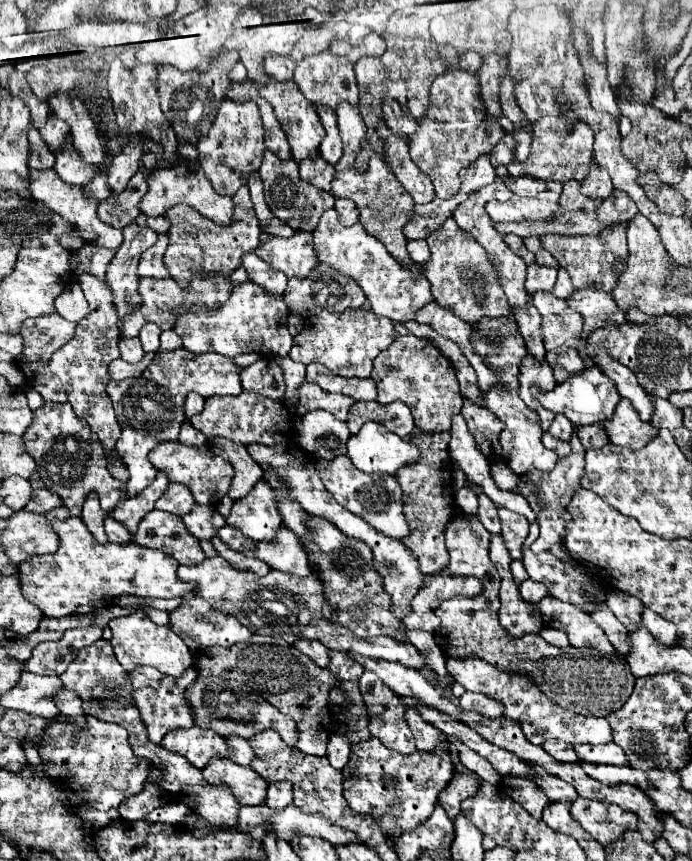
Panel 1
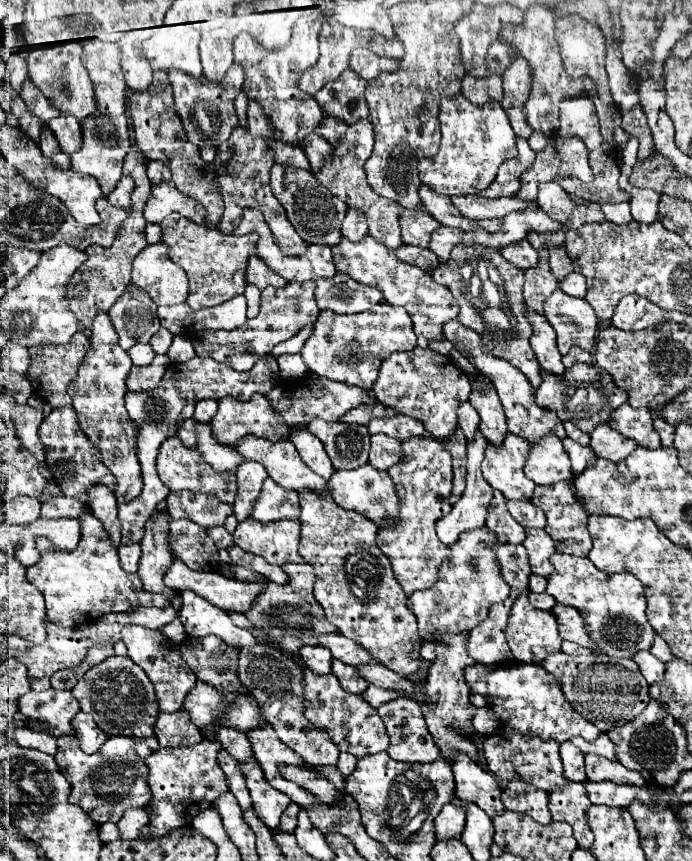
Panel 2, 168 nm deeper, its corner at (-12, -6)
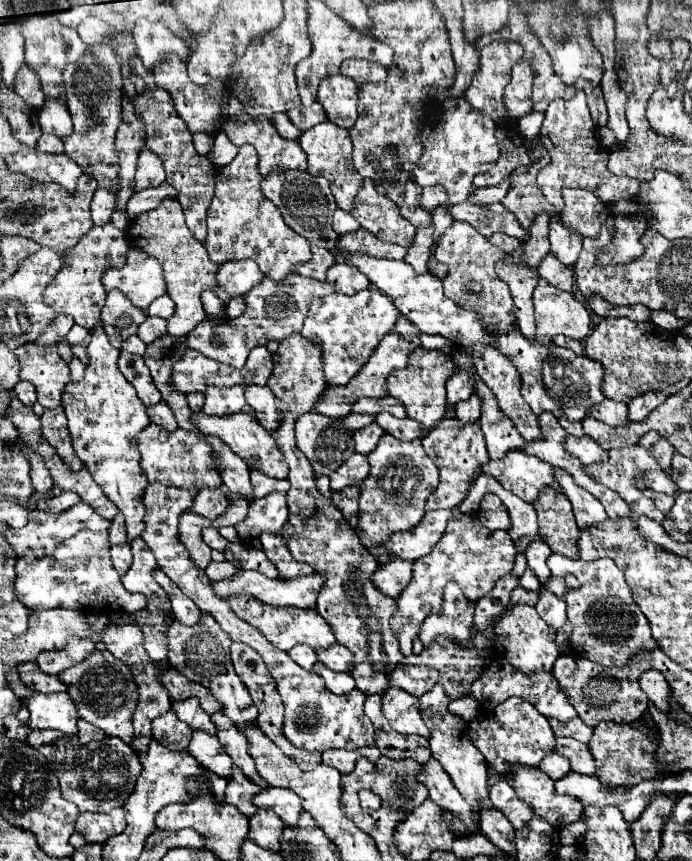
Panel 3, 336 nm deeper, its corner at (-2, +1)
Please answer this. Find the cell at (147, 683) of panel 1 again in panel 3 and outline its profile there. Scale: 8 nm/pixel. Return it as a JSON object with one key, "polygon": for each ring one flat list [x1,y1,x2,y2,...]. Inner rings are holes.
{"polygon":[[168,711,162,717,158,717,152,727,154,727,154,739,166,745,170,751,182,751,190,743,192,729,190,725,178,721,178,717,174,717,174,711]]}

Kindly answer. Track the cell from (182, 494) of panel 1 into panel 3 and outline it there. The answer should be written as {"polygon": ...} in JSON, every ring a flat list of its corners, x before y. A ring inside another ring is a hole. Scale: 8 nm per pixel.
{"polygon":[[200,489,200,493,194,497,194,513,214,521,220,517,230,505,228,493,222,489]]}

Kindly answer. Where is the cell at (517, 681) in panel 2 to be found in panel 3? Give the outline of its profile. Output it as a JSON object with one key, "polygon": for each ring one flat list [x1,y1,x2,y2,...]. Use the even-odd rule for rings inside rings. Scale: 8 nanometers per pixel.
{"polygon":[[506,661,492,663,492,667,488,667,482,673,482,677,478,681,474,681,472,691,470,691,470,697,476,699,484,709,494,709,498,703,506,701,512,695,530,701,544,717,556,717,558,721,570,721,576,715,574,707,566,701,566,695,562,693,562,687,558,685,558,681,554,679,552,673,530,673,528,675,528,673,514,669]]}

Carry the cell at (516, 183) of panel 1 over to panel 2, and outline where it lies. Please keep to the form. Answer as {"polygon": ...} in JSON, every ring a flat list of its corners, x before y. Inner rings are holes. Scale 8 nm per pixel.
{"polygon":[[556,182,542,184,538,190,536,202,552,220,562,222,566,228,580,228,584,224,604,220,604,214,598,204,574,204,568,198,568,194,562,190,562,186]]}

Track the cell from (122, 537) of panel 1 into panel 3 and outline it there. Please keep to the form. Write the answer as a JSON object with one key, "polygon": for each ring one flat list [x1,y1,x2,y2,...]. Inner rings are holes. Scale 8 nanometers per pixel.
{"polygon":[[124,543,124,545,112,545,110,547,110,557,112,557,112,565,114,569,124,575,130,565,132,565,132,553,130,553,130,545]]}

